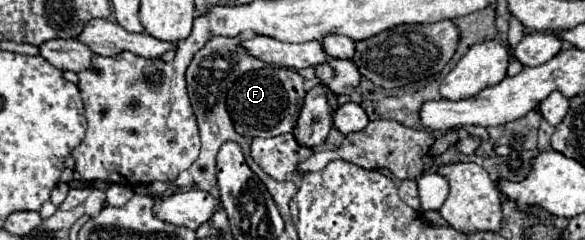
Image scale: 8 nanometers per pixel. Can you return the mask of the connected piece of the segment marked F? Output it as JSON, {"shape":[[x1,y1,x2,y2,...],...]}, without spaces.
{"shape":[[263,67,259,71,249,71,239,77,227,93,227,111,233,119,235,131,245,139,255,137,277,137,293,131,297,115,301,113,301,103,305,103,303,77,293,69,283,67]]}

